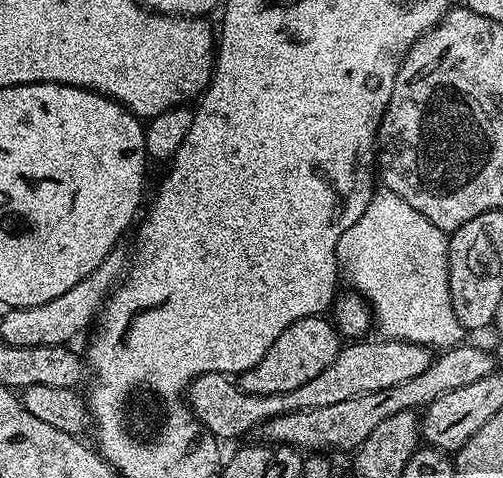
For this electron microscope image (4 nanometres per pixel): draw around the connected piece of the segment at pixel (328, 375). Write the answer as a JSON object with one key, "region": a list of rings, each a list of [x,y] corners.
{"region":[[[383,337],[382,342],[366,342],[370,340],[354,340],[343,345],[338,355],[320,372],[320,376],[312,376],[308,384],[300,384],[300,388],[292,388],[292,392],[283,394],[249,394],[242,390],[241,385],[234,386],[225,374],[201,374],[190,384],[188,391],[188,405],[198,423],[206,429],[206,433],[213,434],[219,440],[238,438],[249,430],[257,431],[262,423],[272,420],[276,416],[291,414],[297,410],[311,410],[312,408],[328,408],[328,404],[340,404],[340,400],[355,398],[368,392],[380,392],[380,388],[392,388],[396,384],[404,384],[404,380],[412,380],[412,376],[420,376],[424,368],[428,368],[432,361],[431,347],[421,346],[415,342],[401,342],[395,338]]]}

